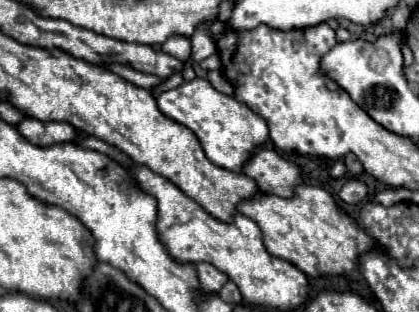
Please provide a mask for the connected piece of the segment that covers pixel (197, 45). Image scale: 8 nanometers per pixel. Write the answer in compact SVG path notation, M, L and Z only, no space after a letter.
M207 25L199 27L195 31L195 35L191 37L191 51L193 51L191 61L203 61L203 59L207 59L209 55L213 55L217 51L215 43L211 41L211 37L207 33Z

